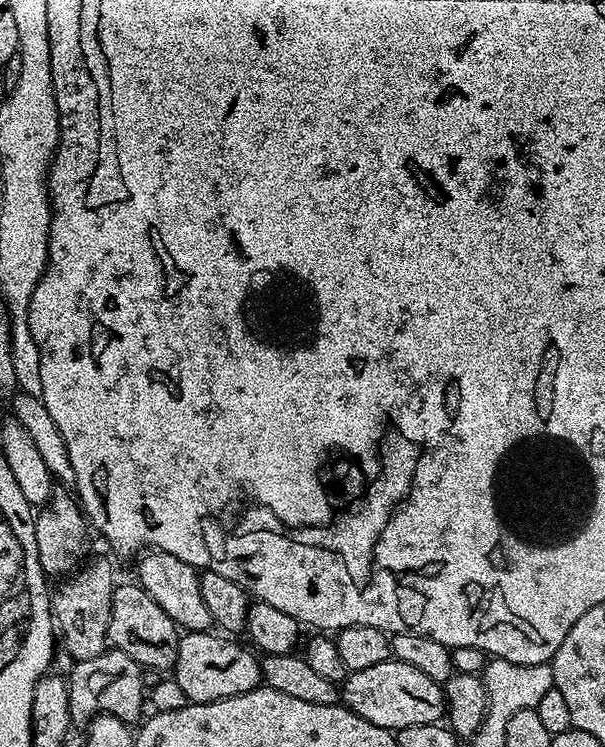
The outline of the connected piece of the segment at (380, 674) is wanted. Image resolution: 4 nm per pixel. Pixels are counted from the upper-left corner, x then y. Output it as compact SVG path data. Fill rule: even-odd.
M395 658L378 662L378 666L370 666L367 670L349 672L339 690L343 707L358 714L358 718L366 718L366 722L374 722L374 726L379 728L397 730L419 724L435 724L446 716L443 687L426 678L422 670L414 670L414 666L406 666L406 662Z

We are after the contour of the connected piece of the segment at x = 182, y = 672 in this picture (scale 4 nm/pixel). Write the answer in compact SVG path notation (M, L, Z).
M212 630L184 632L179 637L174 678L178 686L182 686L182 691L189 702L209 704L222 698L234 698L238 694L253 692L254 689L261 687L261 659L251 647L243 648L232 640L235 639L225 638Z

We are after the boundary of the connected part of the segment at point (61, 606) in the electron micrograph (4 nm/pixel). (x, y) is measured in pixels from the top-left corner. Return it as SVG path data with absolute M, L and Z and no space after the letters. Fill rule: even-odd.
M91 557L75 572L65 577L50 596L52 615L67 652L76 662L88 661L104 652L108 646L111 604L116 587L114 570L106 558Z

